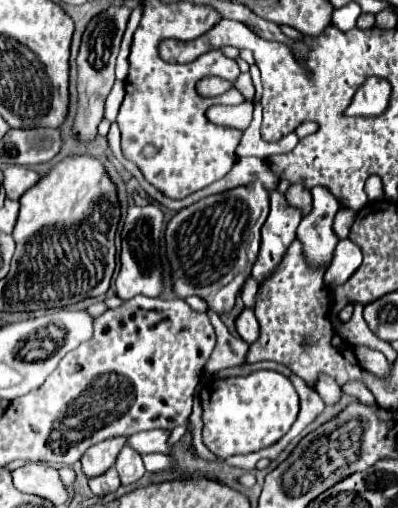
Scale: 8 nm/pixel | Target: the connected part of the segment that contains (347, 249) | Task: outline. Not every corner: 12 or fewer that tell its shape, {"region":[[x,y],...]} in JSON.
{"region":[[340,240],[324,282],[344,284],[362,264],[352,240]]}

